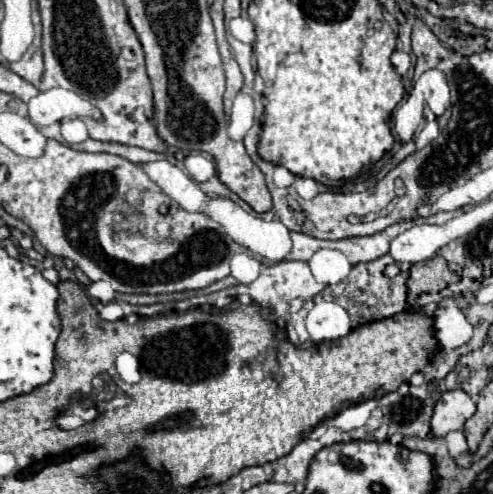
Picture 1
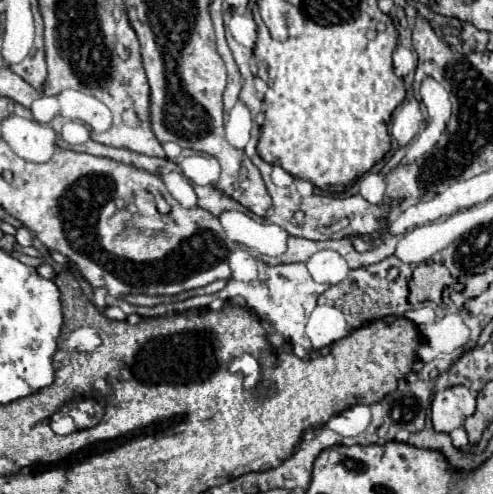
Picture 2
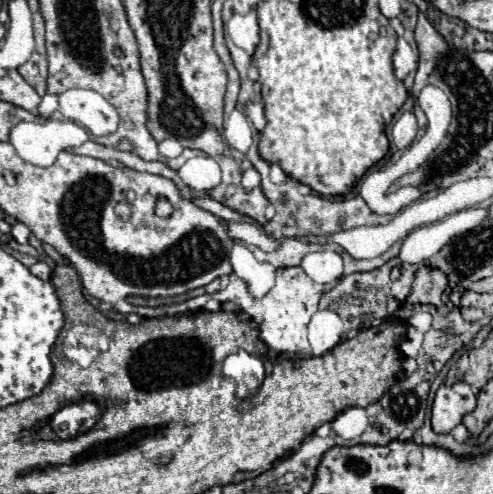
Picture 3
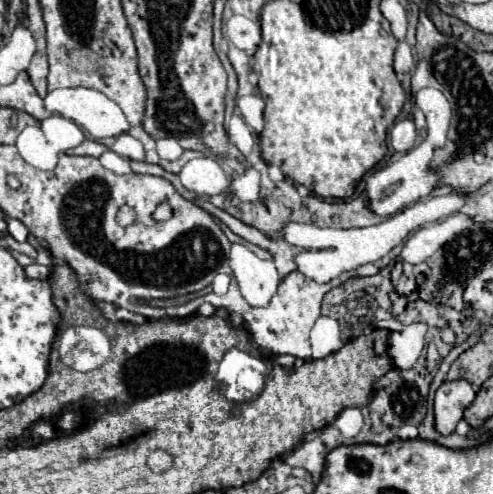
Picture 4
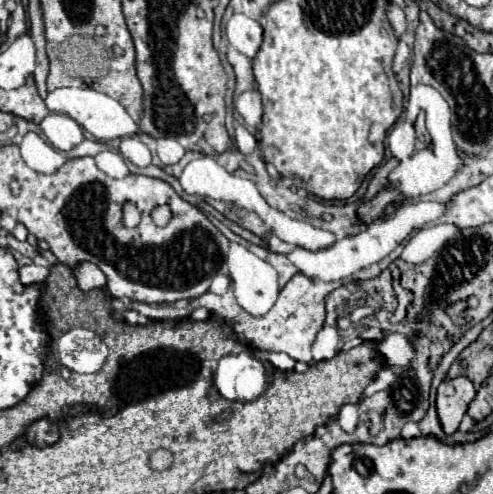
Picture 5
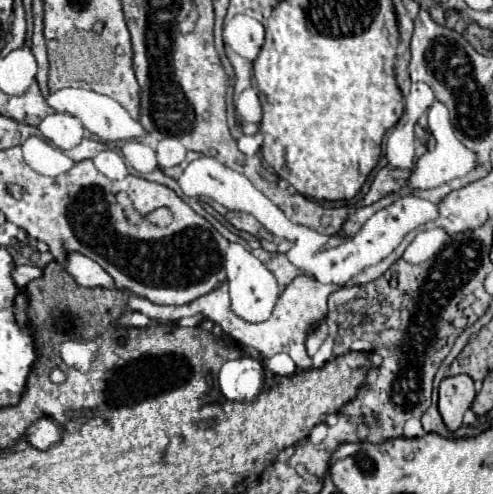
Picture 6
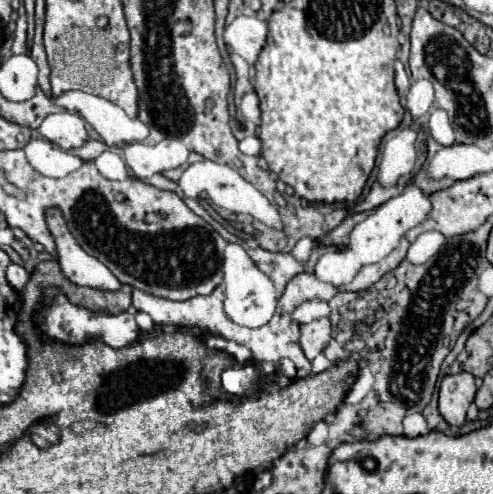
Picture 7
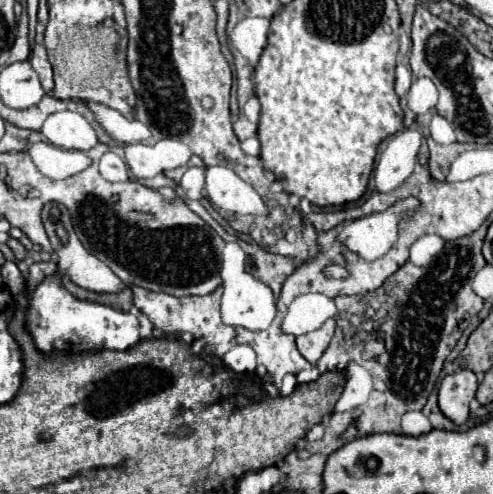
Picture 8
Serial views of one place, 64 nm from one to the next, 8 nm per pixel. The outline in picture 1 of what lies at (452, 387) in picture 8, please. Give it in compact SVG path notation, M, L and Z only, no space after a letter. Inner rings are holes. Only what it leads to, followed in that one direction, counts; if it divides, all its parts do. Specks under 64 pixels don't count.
M448 390L434 406L430 420L432 436L446 436L452 430L462 430L464 422L476 412L476 404L464 390Z

